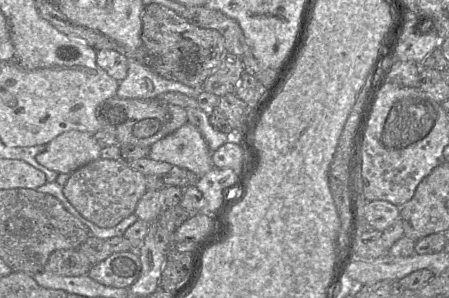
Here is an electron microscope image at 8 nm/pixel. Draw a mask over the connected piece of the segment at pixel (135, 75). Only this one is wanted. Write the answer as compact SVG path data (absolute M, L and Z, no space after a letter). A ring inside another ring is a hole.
M128 59L128 72L118 86L116 96L121 99L151 99L174 92L196 98L203 90L194 89L178 81L166 79L145 67L136 59Z

